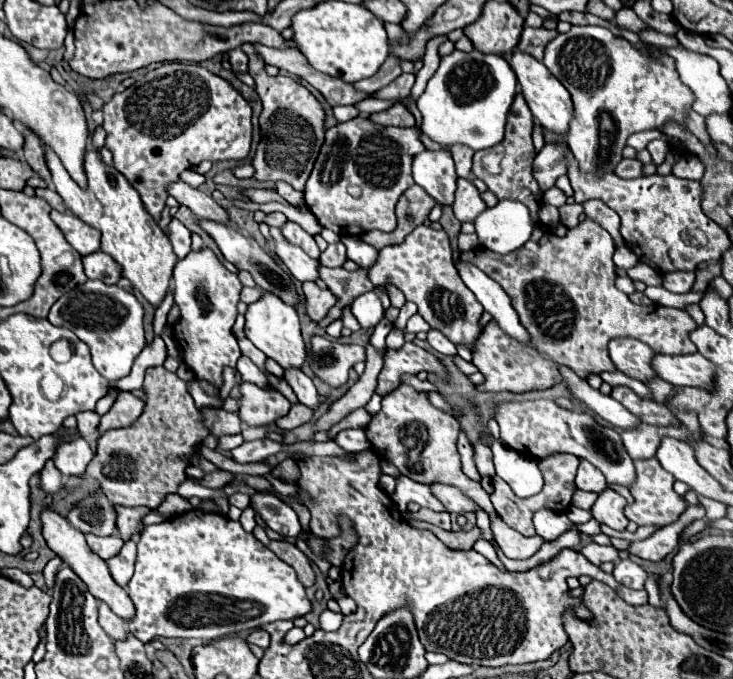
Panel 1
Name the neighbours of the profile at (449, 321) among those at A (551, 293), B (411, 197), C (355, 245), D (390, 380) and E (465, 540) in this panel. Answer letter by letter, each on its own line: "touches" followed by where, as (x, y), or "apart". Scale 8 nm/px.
A: touches (477, 339)
B: touches (405, 237)
C: touches (375, 262)
D: apart
E: apart

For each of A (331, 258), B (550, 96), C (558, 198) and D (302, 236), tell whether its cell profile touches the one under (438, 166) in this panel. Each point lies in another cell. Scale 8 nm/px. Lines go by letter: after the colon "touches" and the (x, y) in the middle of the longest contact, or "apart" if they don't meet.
A: apart
B: apart
C: apart
D: apart

